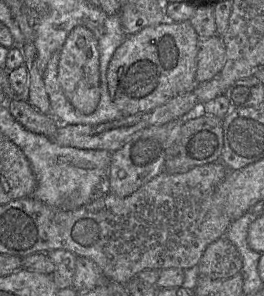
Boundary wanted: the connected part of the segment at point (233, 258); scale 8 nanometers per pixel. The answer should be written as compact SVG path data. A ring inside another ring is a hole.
M224 236L207 246L198 263L199 275L211 279L227 279L240 273L242 257Z

